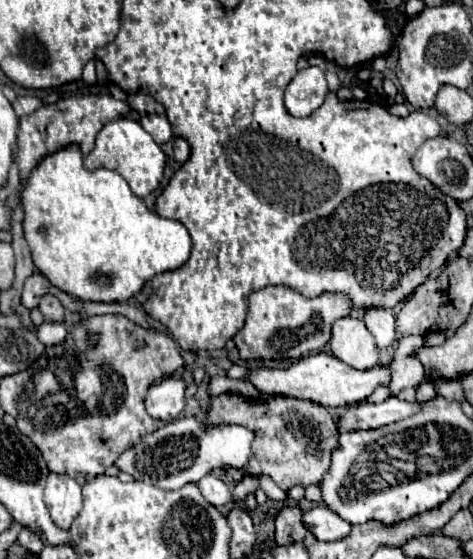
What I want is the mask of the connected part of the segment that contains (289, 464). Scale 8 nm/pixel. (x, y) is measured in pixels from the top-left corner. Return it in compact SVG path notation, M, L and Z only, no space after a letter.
M222 394L212 398L210 424L242 424L256 430L256 440L252 446L252 458L244 470L226 468L226 476L234 482L240 482L244 474L268 474L282 490L290 490L296 484L320 484L322 476L330 466L330 452L338 446L338 430L328 414L328 410L316 402L296 400L286 396L274 396L268 402L246 400L244 396Z

